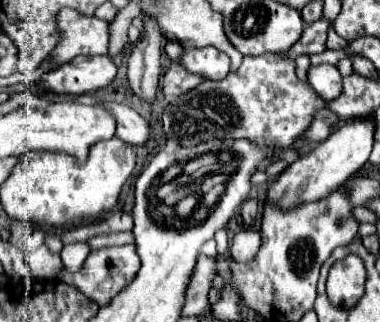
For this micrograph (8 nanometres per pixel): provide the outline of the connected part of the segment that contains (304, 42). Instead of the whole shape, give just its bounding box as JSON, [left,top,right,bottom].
[284,17,330,57]

